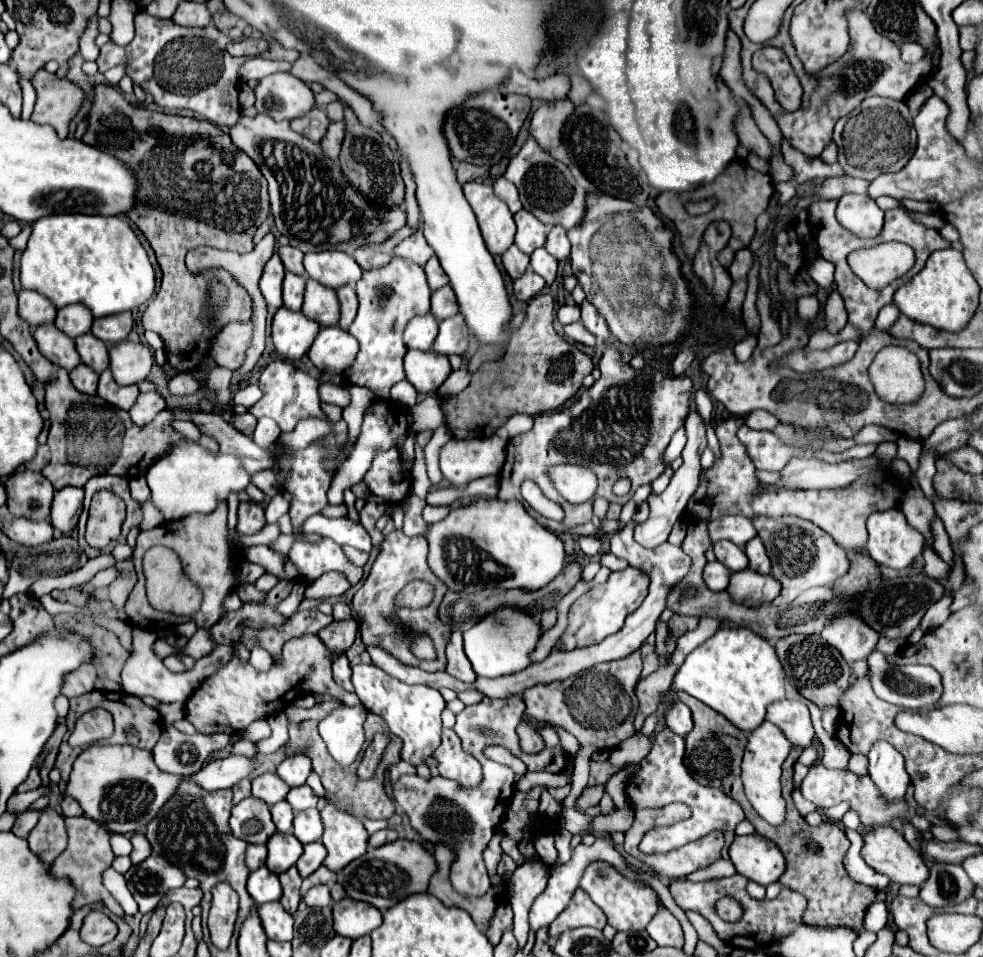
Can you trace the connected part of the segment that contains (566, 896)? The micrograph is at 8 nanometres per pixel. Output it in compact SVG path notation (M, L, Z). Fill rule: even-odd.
M596 839L596 843L594 843L592 847L578 845L578 847L572 851L572 859L570 859L566 865L558 867L558 869L552 873L552 877L550 877L550 881L548 881L548 887L534 899L534 905L532 905L532 909L529 911L529 925L532 929L540 929L540 927L544 927L544 925L550 925L550 923L568 907L568 903L570 903L570 899L572 899L572 893L574 893L576 887L578 887L578 881L580 881L580 877L582 877L584 867L586 867L588 863L592 863L592 861L608 861L608 863L616 865L618 871L620 871L624 877L628 877L628 879L632 879L632 881L640 881L638 875L634 875L634 873L626 867L622 855L620 855L620 853L614 849L614 845L612 845L612 839L610 839L610 841Z

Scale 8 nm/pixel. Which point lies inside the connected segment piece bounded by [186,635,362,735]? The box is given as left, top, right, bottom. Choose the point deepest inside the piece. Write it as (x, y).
(236, 695)

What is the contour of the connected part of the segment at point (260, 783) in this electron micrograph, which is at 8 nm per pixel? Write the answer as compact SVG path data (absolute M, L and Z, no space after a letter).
M264 773L252 781L252 795L266 801L268 805L276 805L278 801L284 801L290 787L274 773Z

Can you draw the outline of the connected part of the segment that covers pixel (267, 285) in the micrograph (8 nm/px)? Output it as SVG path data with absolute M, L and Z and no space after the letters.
M278 253L272 255L268 265L264 267L262 279L260 279L260 291L262 297L266 299L268 307L278 309L282 305L282 281L284 281L284 265L278 257Z

